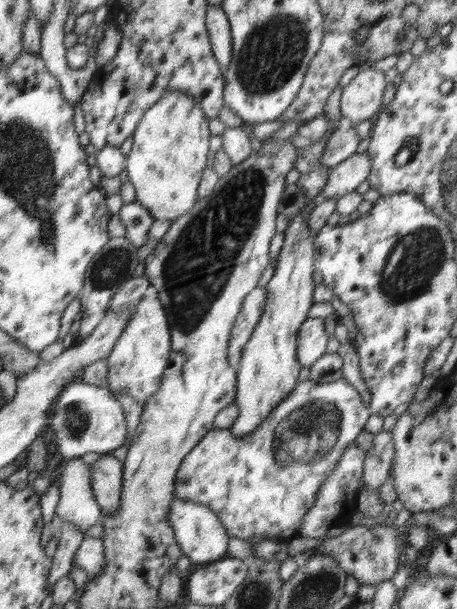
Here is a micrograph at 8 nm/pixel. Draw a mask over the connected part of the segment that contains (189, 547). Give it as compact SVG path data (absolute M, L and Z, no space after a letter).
M173 498L168 509L168 523L173 528L177 545L191 563L212 563L222 558L227 552L229 537L221 525L219 517L204 505L181 498Z

